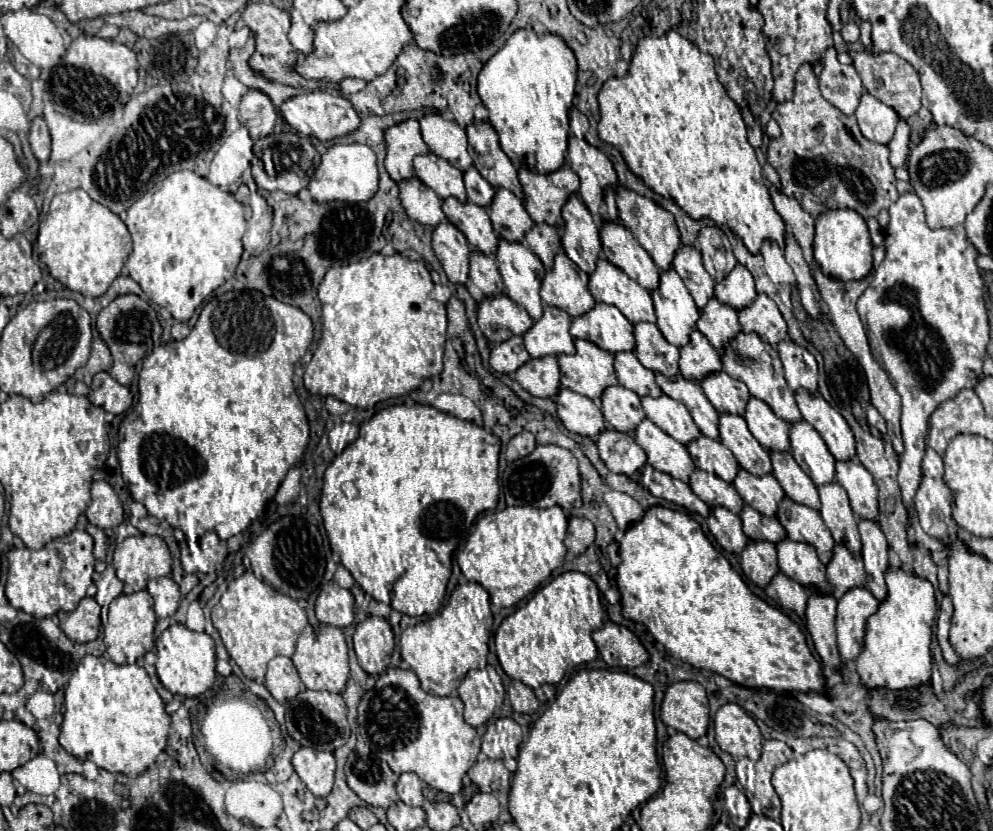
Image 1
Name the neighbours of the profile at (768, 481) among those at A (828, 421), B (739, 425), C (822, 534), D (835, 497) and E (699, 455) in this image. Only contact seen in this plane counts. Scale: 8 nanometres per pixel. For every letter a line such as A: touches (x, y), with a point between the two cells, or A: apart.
A: apart
B: touches (754, 473)
C: touches (777, 505)
D: apart
E: touches (735, 474)

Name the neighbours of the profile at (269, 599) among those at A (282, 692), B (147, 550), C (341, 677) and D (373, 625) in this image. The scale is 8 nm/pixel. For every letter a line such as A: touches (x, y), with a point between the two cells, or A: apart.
A: touches (271, 660)
B: apart
C: touches (298, 637)
D: apart

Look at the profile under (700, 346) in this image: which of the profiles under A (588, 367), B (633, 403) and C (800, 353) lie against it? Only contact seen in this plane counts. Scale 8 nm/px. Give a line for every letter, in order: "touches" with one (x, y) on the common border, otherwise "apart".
A: apart
B: apart
C: apart

